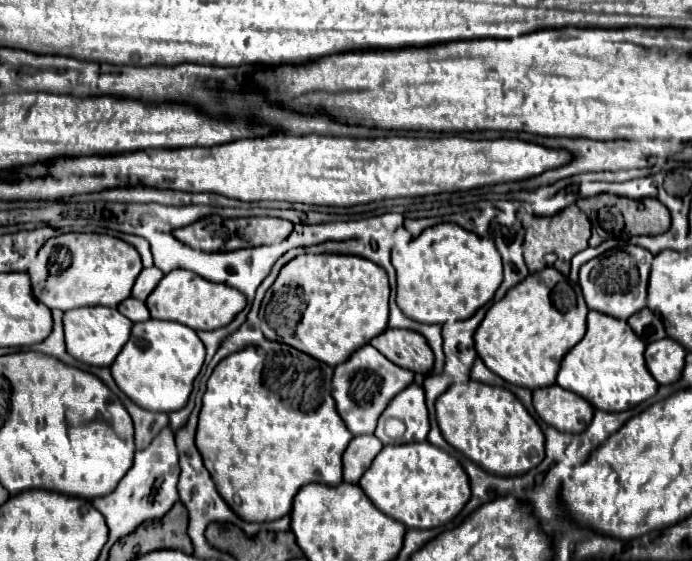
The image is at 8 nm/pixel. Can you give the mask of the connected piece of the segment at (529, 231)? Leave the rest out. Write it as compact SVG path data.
M567 206L561 212L553 214L553 216L529 216L523 214L521 216L521 224L525 228L525 244L523 244L523 254L525 254L525 262L529 272L539 272L545 266L543 256L557 252L557 248L569 248L569 266L571 266L571 258L587 248L587 240L591 236L591 224L589 218L575 206Z

